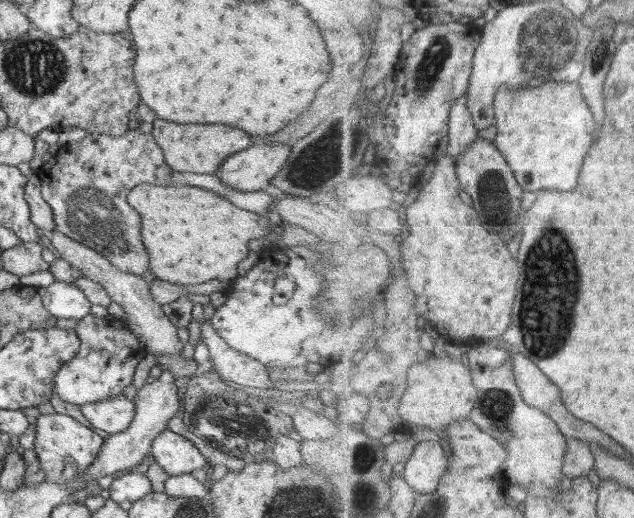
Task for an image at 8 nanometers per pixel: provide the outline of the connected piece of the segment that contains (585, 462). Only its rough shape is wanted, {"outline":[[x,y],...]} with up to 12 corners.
{"outline":[[571,438],[565,465],[568,480],[588,477],[597,454],[583,439]]}

